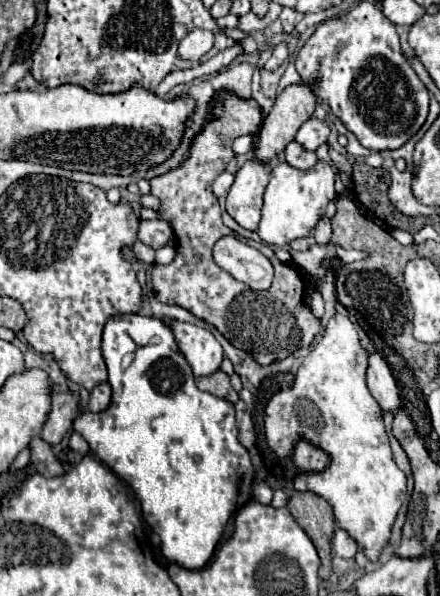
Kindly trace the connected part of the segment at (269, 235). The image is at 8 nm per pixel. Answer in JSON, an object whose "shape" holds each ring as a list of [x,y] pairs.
{"shape":[[[287,162],[277,164],[271,170],[271,180],[263,196],[263,216],[257,228],[259,238],[265,244],[285,248],[289,242],[309,236],[319,218],[325,214],[327,204],[337,198],[333,182],[335,174],[327,162],[317,162],[311,170],[297,170]]]}

